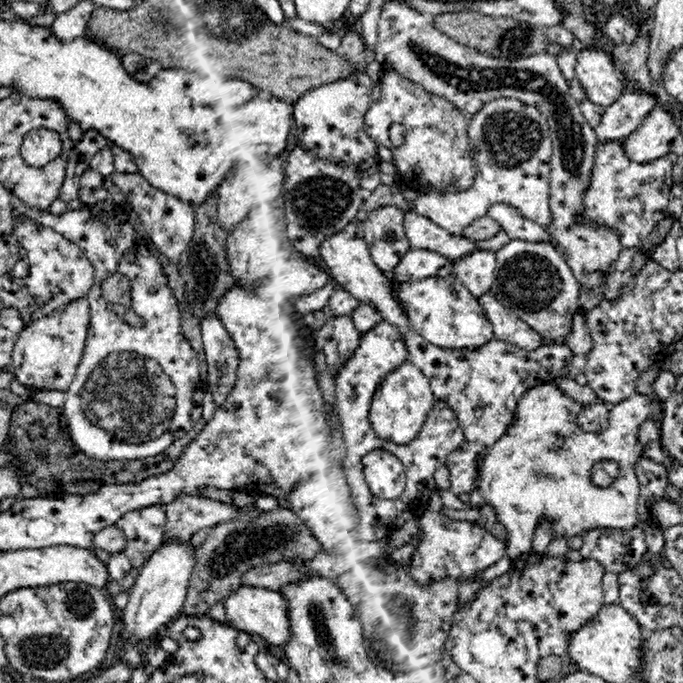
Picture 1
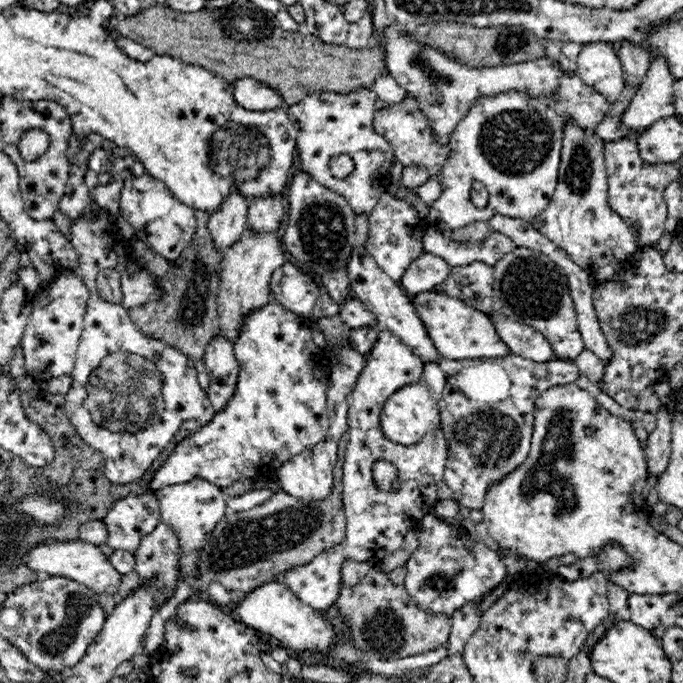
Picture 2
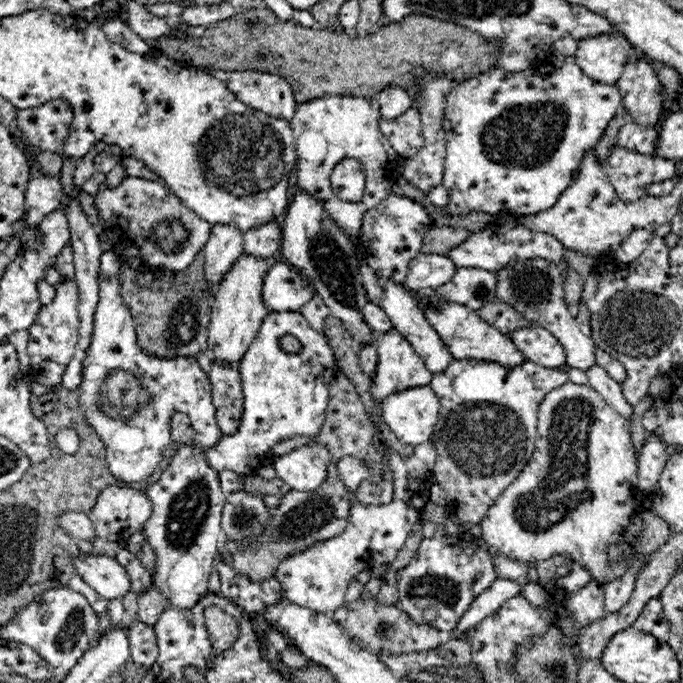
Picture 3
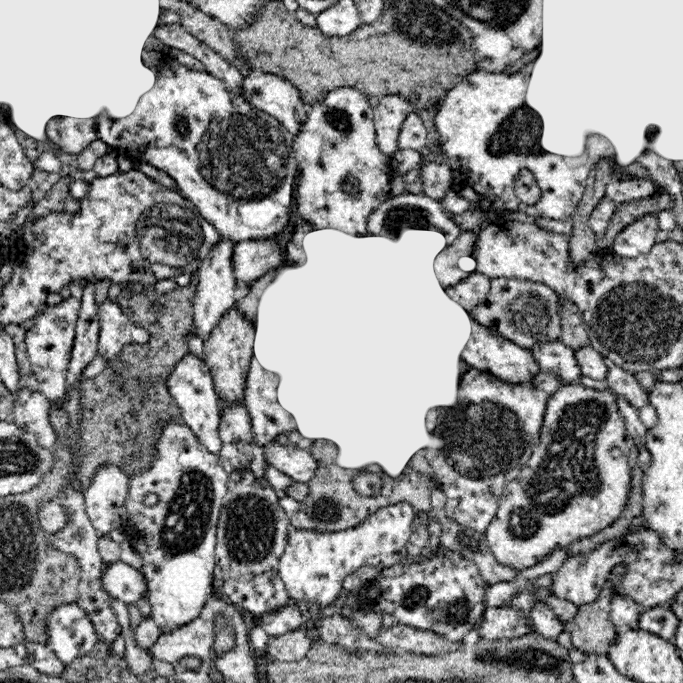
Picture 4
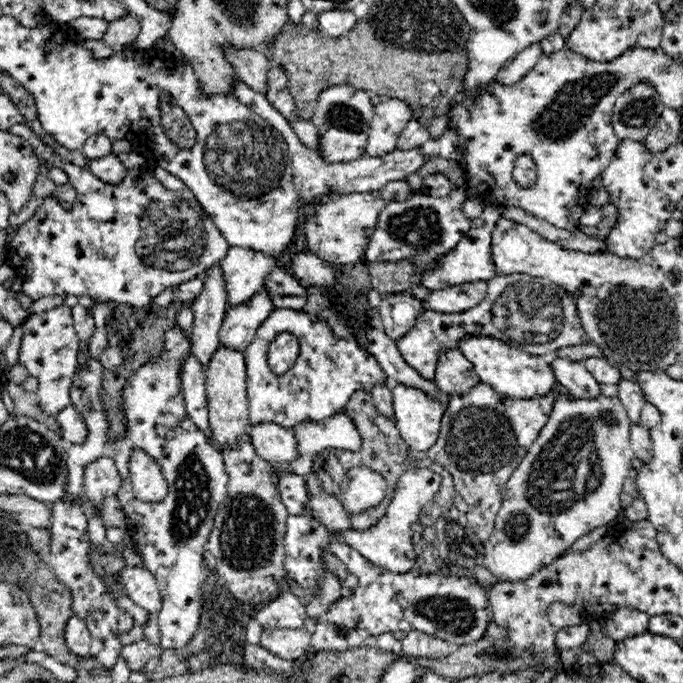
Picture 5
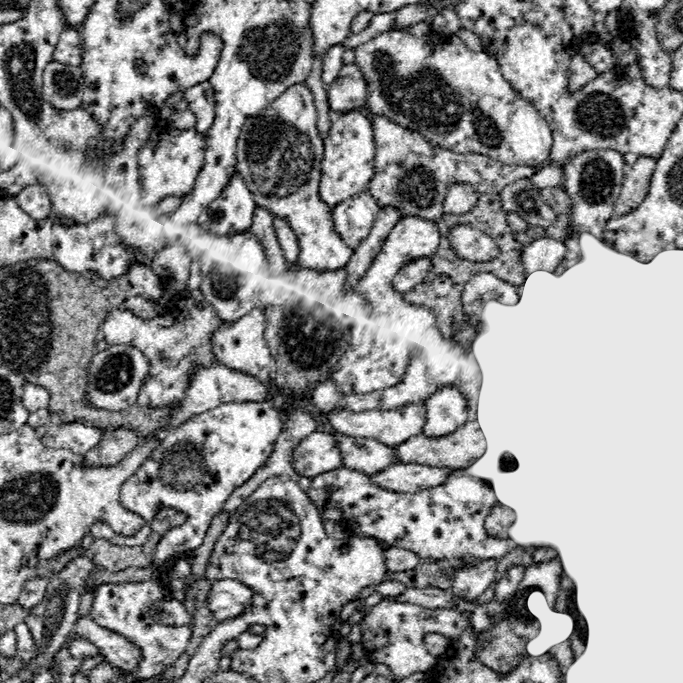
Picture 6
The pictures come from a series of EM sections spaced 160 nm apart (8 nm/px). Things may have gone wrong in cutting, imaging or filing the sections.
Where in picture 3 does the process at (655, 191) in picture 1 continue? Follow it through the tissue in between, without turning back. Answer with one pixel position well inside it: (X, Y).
(631, 173)

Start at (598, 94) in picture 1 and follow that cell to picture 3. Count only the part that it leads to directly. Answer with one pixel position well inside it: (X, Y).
(603, 58)

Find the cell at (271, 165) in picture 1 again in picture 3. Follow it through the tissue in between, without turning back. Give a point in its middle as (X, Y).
(263, 241)

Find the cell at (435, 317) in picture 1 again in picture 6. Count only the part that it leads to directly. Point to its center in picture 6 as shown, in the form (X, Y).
(348, 162)

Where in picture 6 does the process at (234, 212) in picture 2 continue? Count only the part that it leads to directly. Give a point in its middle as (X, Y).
(404, 476)

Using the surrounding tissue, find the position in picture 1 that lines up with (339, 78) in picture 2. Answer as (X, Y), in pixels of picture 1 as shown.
(336, 71)

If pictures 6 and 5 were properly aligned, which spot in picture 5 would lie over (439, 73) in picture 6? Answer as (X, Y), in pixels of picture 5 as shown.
(589, 483)

